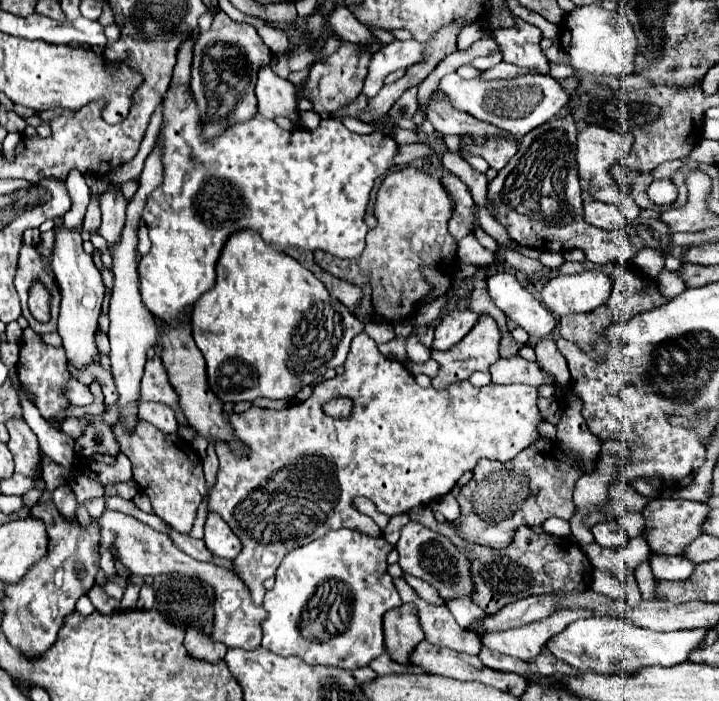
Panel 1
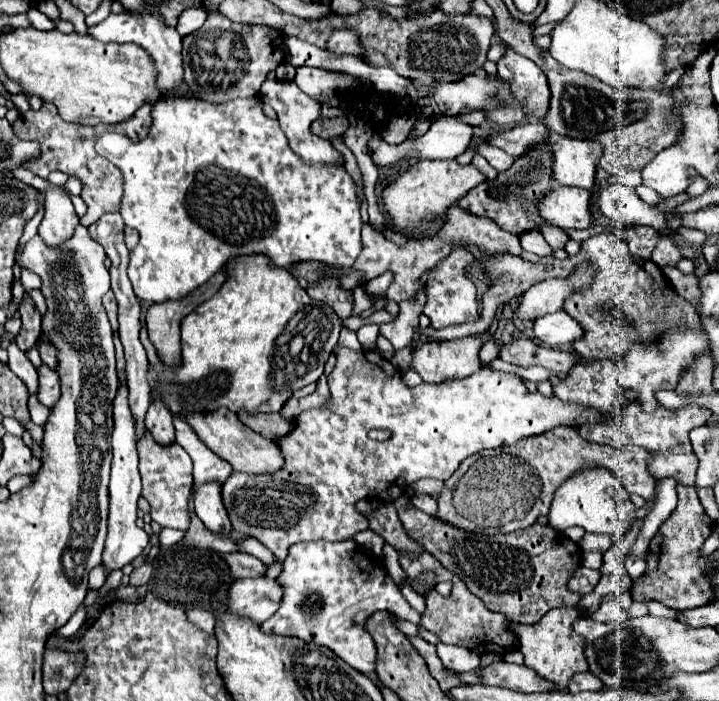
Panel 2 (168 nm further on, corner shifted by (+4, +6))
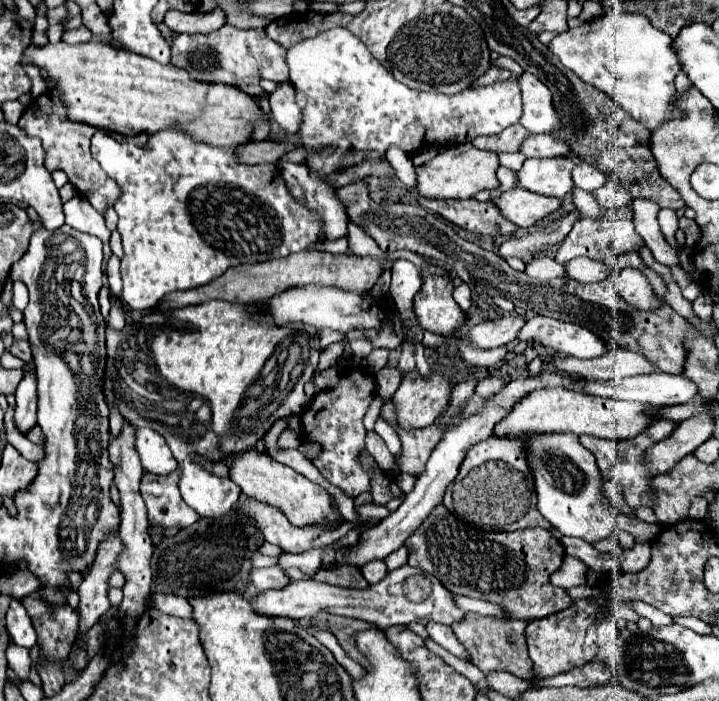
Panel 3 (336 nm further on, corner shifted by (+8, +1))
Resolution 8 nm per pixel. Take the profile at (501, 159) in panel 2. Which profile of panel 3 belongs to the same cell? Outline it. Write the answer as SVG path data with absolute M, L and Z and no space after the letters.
M501 165L501 167L497 169L497 179L499 179L499 183L501 183L499 191L505 191L505 189L511 189L511 187L515 185L515 181L517 181L517 173Z

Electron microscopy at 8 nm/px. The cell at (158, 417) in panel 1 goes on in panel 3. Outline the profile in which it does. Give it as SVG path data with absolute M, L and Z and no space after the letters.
M137 429L135 431L135 449L141 459L141 467L145 473L153 475L169 475L177 469L177 461L169 451L165 439L153 429Z

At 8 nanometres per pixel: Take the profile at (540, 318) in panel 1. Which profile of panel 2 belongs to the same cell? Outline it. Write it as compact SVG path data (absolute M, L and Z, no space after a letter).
M563 310L555 314L545 314L533 322L533 334L547 346L571 346L579 338L581 326Z

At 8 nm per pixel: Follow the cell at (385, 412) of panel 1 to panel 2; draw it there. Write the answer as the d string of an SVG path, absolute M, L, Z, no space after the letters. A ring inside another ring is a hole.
M339 348L337 352L337 364L335 364L335 370L327 376L329 380L329 388L331 388L331 402L329 402L329 408L321 408L321 410L307 410L307 412L301 412L295 420L295 428L289 430L285 436L281 438L275 438L275 442L279 444L281 448L281 456L285 460L285 468L281 468L281 472L273 472L273 476L269 474L261 474L261 476L249 476L245 472L233 472L221 486L221 498L223 498L223 504L229 512L229 518L231 518L231 524L233 524L233 530L241 532L241 534L247 534L247 536L253 536L257 538L263 546L267 546L273 556L275 556L275 564L281 564L287 556L287 550L289 546L297 544L297 542L305 542L305 540L349 540L351 536L359 534L359 532L365 532L369 530L369 524L367 520L363 518L363 514L357 514L355 510L355 502L361 500L361 498L371 498L371 500L389 500L389 502L395 502L403 492L407 492L407 488L411 484L415 484L417 480L421 478L437 478L437 480L449 480L449 476L453 476L453 472L457 472L459 464L479 452L479 450L485 450L485 448L503 448L503 446L511 446L515 444L517 440L521 438L529 438L529 436L535 436L535 434L543 434L555 426L581 426L585 422L597 422L599 420L599 414L595 410L589 410L589 408L579 408L575 404L567 404L567 402L561 402L559 398L545 398L543 394L535 392L531 394L525 386L525 380L517 374L511 374L511 372L503 372L503 370L479 370L475 372L473 376L467 376L467 378L461 378L461 380L443 380L441 384L419 384L419 386L407 386L403 380L401 380L401 372L387 360L383 358L379 352L371 352L371 350L349 350L349 348ZM375 428L381 428L381 430L387 430L391 432L391 438L389 440L383 440L383 442L377 442L377 440L371 440L369 438L369 432L375 430Z

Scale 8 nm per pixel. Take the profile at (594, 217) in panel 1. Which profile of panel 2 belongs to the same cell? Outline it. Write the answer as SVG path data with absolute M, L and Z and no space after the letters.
M557 184L557 188L539 202L539 212L547 222L561 228L589 228L595 222L591 214L591 200L593 192L589 190Z

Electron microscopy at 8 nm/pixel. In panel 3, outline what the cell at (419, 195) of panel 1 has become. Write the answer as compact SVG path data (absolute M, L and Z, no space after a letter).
M471 143L441 149L433 161L417 167L417 193L429 199L471 199L483 189L497 189L499 181L495 171L499 167L499 157L493 151L481 151Z

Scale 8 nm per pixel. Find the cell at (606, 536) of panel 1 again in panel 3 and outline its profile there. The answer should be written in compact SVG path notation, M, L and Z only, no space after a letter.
M535 433L533 437L519 437L529 445L529 469L533 469L533 481L535 481L535 493L537 493L537 509L539 513L551 521L555 529L559 529L563 535L571 537L581 537L587 543L595 543L599 539L609 537L615 529L625 529L633 533L641 543L647 543L659 533L659 527L649 525L649 523L639 523L635 517L627 515L617 515L607 497L603 495L603 481L601 481L601 471L597 469L593 453L589 453L581 443L579 437L573 433Z

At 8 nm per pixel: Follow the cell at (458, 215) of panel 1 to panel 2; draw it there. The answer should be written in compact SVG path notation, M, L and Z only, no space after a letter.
M461 206L449 208L447 214L449 214L449 216L447 216L447 222L445 222L445 226L439 230L439 234L435 234L433 238L411 240L411 242L405 244L405 246L397 246L397 244L389 242L381 232L377 232L377 230L373 230L373 226L365 224L363 230L361 230L363 250L361 250L361 256L355 260L353 268L363 274L361 280L371 280L371 278L383 274L385 270L393 270L393 272L395 272L395 280L393 280L393 284L389 286L389 300L401 302L401 300L413 298L413 294L421 288L421 284L419 284L417 278L419 278L425 270L433 268L437 262L445 260L445 256L449 256L449 252L455 250L455 248L469 248L469 246L475 246L475 248L479 248L483 254L489 254L489 256L504 252L519 256L523 252L519 236L497 228L497 226L493 224L493 220L473 216L473 214L465 212Z

